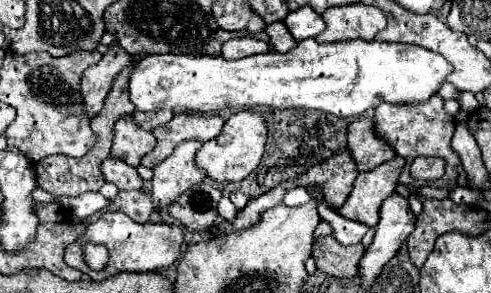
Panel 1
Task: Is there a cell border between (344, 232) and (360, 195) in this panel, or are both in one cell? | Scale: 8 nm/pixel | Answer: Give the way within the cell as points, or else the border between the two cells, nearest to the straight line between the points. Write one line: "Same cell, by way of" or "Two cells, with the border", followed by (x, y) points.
Two cells, with the border (337, 210), (338, 213), (341, 214), (341, 216), (344, 216), (349, 220), (361, 222), (361, 224), (365, 224), (365, 226), (368, 227)

